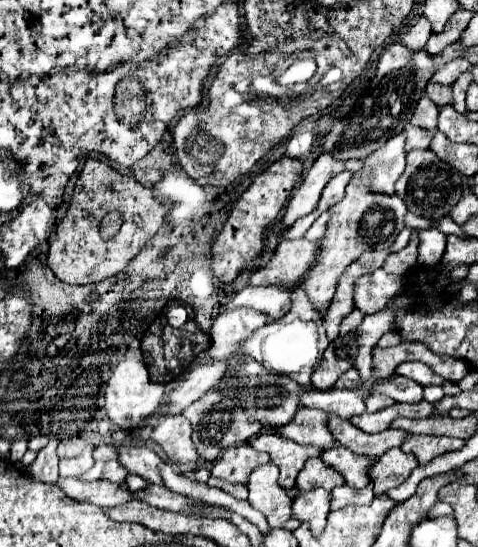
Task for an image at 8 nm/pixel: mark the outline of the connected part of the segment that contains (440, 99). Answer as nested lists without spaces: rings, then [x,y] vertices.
[[[429,81],[425,87],[425,93],[435,105],[449,105],[451,103],[451,85],[437,85],[437,83]]]

